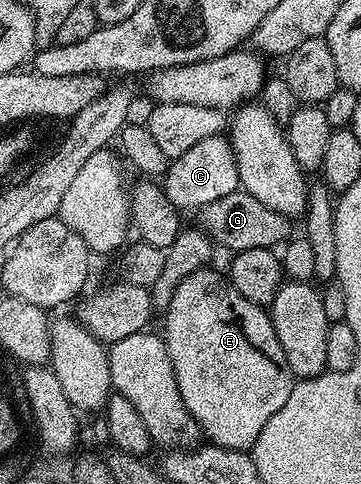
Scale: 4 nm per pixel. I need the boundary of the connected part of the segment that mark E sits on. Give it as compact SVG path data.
M212 269L190 272L190 276L178 284L166 311L168 319L164 322L163 339L174 364L178 392L182 392L190 416L198 420L203 437L211 445L248 452L258 440L258 432L266 428L266 420L290 400L294 375L288 367L286 352L282 352L282 344L278 344L269 311L246 300L221 271L220 275Z

